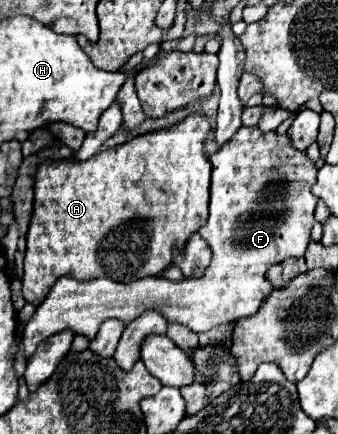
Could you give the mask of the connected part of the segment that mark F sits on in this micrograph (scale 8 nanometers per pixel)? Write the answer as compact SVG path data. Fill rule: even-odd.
M240 127L236 137L228 141L222 149L210 155L212 163L212 185L210 185L210 215L206 225L198 229L204 241L212 249L212 261L202 277L184 277L182 281L168 283L164 277L144 277L134 283L116 283L112 279L92 279L76 281L72 277L62 277L56 281L42 305L38 305L34 317L24 327L24 355L26 359L34 353L36 345L50 335L70 327L74 333L82 333L94 339L98 327L104 319L120 319L124 323L136 319L144 309L158 309L168 321L178 321L196 333L208 331L222 323L232 323L242 317L252 317L260 309L262 301L272 293L272 283L266 279L270 265L282 263L288 257L302 257L310 241L310 231L314 225L314 209L318 197L312 195L312 185L316 181L316 167L308 159L306 151L300 151L288 141L288 135L278 135L276 131L262 133L258 127Z

